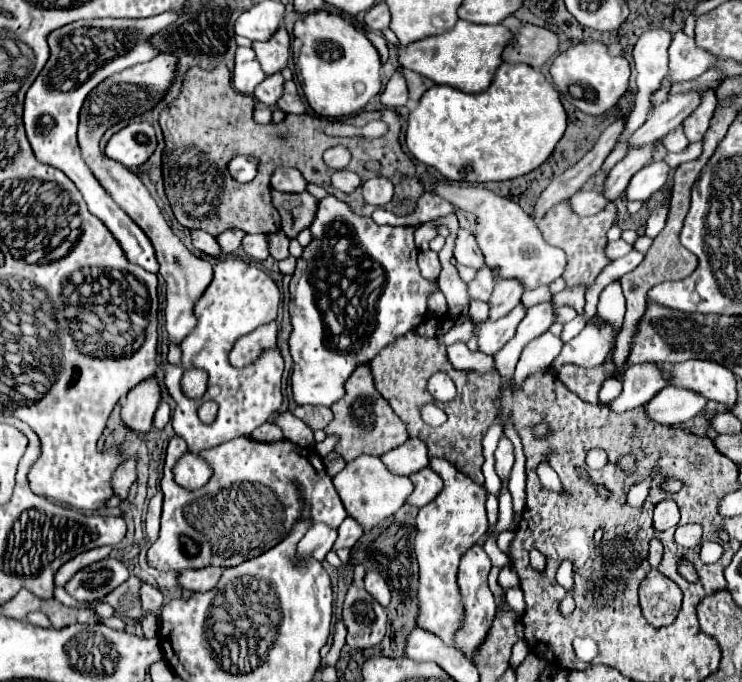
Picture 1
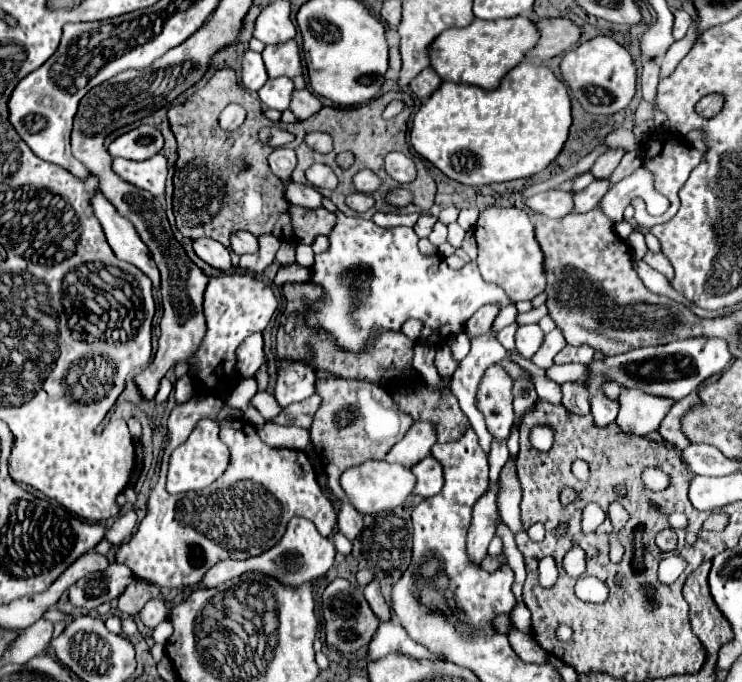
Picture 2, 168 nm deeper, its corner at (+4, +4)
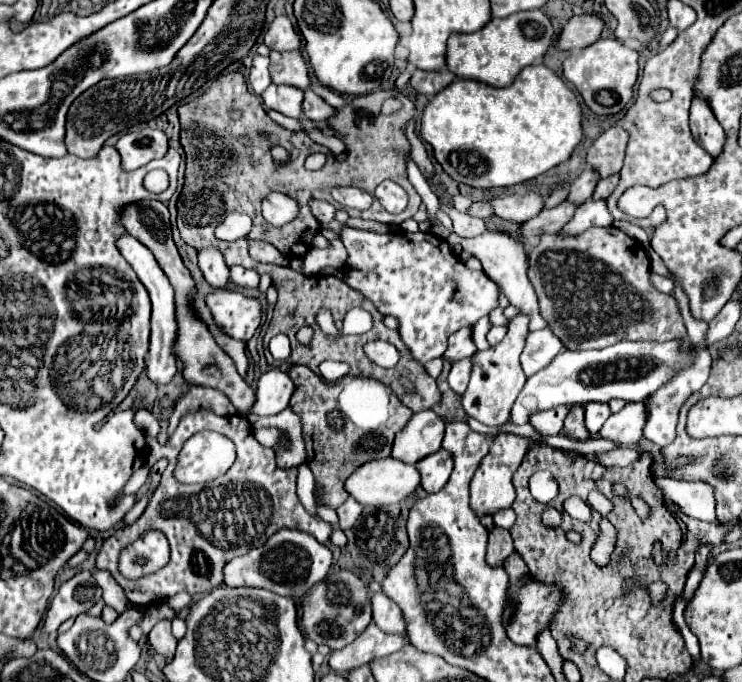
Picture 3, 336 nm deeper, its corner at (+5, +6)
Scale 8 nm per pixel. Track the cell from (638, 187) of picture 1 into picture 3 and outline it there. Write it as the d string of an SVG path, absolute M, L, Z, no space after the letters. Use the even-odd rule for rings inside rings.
M589 199L577 207L577 213L561 227L559 235L575 237L589 227L611 227L611 225L613 225L613 217L607 211L607 203Z

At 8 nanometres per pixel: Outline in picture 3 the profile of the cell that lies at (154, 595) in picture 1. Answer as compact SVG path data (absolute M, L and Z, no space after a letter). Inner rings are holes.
M159 621L153 631L149 633L149 645L163 655L165 659L175 655L175 647L177 647L177 639L171 633L171 623L169 621Z

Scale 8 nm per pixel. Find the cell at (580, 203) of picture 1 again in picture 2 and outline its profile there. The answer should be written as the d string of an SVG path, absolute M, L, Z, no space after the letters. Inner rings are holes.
M546 191L546 193L538 193L538 195L530 197L526 201L526 205L534 213L544 213L548 217L558 219L558 217L572 213L572 209L574 209L572 197L574 197L572 191Z

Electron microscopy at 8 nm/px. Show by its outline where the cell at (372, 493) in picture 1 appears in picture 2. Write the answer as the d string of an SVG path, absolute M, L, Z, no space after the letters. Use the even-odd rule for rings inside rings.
M368 459L366 463L358 467L350 467L342 473L340 485L346 493L346 499L358 509L362 515L374 515L380 509L394 509L406 501L406 497L412 493L416 483L416 477L412 475L410 469L398 465L398 463L388 463L388 461L376 461Z

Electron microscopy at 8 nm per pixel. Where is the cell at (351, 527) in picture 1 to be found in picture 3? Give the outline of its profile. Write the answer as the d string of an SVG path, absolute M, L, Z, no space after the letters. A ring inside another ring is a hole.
M349 497L341 507L337 507L337 515L339 515L339 527L343 529L343 531L347 531L347 529L351 529L351 525L359 519L359 515L361 515L361 511L363 511L363 507L353 499L353 497Z

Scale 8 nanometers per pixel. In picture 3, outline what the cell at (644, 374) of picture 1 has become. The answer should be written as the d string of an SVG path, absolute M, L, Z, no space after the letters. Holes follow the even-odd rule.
M589 403L585 405L585 427L589 433L597 433L607 417L611 415L607 403Z

